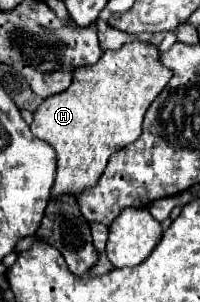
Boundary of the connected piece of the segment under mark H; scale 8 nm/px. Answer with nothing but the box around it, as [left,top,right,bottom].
[31,40,173,196]

